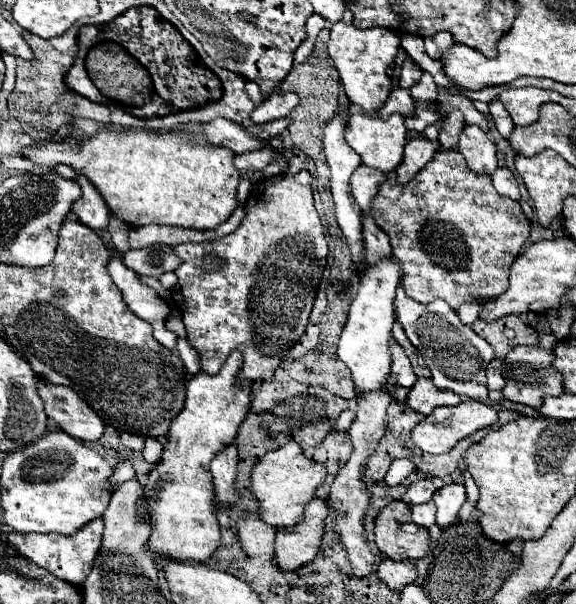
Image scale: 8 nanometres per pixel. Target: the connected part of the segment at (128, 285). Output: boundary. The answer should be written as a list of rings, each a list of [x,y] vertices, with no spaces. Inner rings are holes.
[[[113,255],[109,261],[109,273],[119,287],[125,305],[138,317],[151,323],[153,337],[167,349],[175,349],[177,335],[173,331],[167,331],[166,320],[170,309],[167,303],[155,293],[155,289],[141,283],[139,275],[131,271],[129,267],[123,267],[119,263],[119,255]]]

